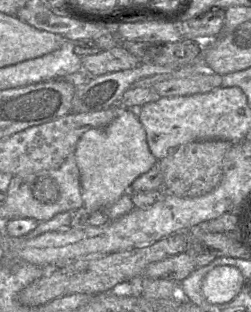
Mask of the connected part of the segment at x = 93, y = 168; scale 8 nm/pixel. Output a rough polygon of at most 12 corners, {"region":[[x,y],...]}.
{"region":[[137,110],[77,143],[83,206],[114,204],[158,161]]}

